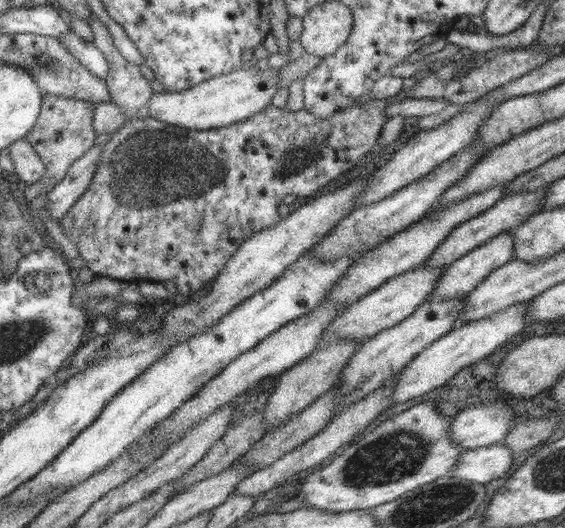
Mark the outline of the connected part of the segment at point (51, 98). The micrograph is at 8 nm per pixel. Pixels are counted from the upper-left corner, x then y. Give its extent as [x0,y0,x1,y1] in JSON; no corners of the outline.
[25,93,99,202]

